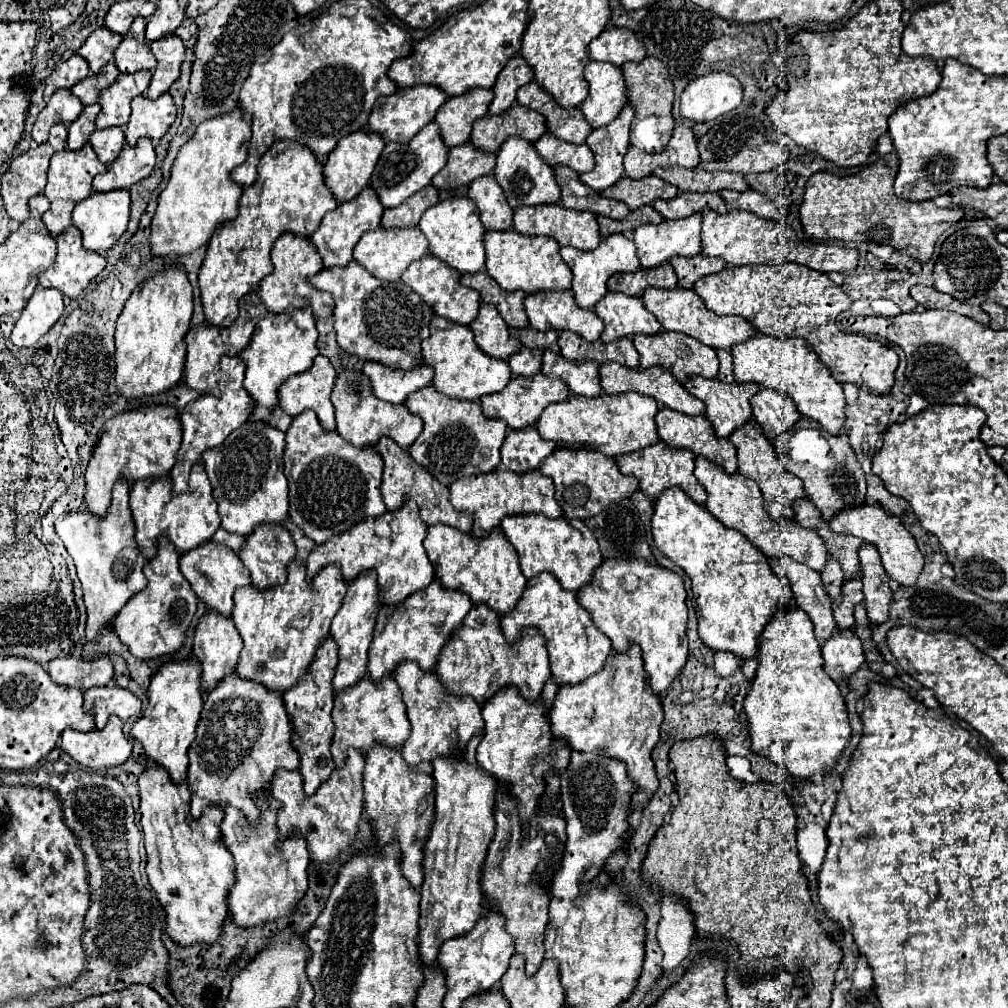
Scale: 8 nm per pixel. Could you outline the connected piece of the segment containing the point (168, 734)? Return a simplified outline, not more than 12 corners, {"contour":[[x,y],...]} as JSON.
{"contour":[[200,665],[152,675],[130,735],[172,783],[188,779],[202,711]]}

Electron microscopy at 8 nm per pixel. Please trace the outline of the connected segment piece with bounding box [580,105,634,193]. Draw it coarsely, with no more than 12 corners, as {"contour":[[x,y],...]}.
{"contour":[[626,105],[606,129],[594,129],[586,145],[596,167],[580,175],[604,191],[622,175],[630,147],[634,109]]}

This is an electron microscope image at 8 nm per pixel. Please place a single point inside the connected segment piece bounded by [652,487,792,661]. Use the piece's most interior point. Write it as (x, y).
(737, 593)

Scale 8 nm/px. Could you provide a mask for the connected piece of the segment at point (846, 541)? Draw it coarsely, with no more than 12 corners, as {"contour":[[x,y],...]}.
{"contour":[[820,529],[828,553],[838,559],[844,579],[860,573],[858,549],[862,541]]}

